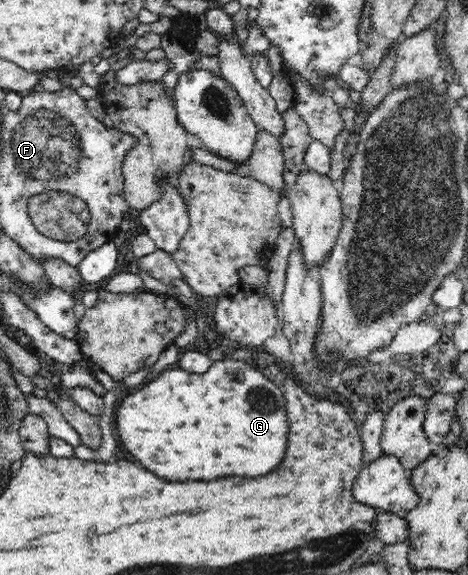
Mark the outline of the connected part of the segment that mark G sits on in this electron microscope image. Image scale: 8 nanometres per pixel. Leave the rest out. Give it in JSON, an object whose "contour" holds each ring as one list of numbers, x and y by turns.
{"contour":[[213,360,204,372,191,374,179,368,165,368,159,378,129,394,114,414,119,434,116,442,125,446,137,462,159,474,159,478,179,478,179,482,221,476,255,478,271,472,283,460,290,436,286,398,278,385,241,360]]}

